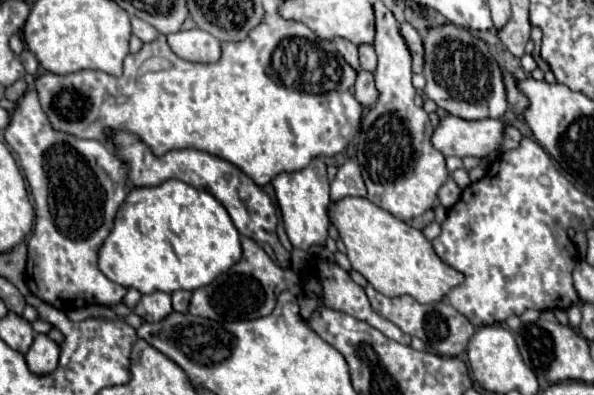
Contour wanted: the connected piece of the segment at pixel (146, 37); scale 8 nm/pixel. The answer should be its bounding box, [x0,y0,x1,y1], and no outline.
[130,16,158,42]

